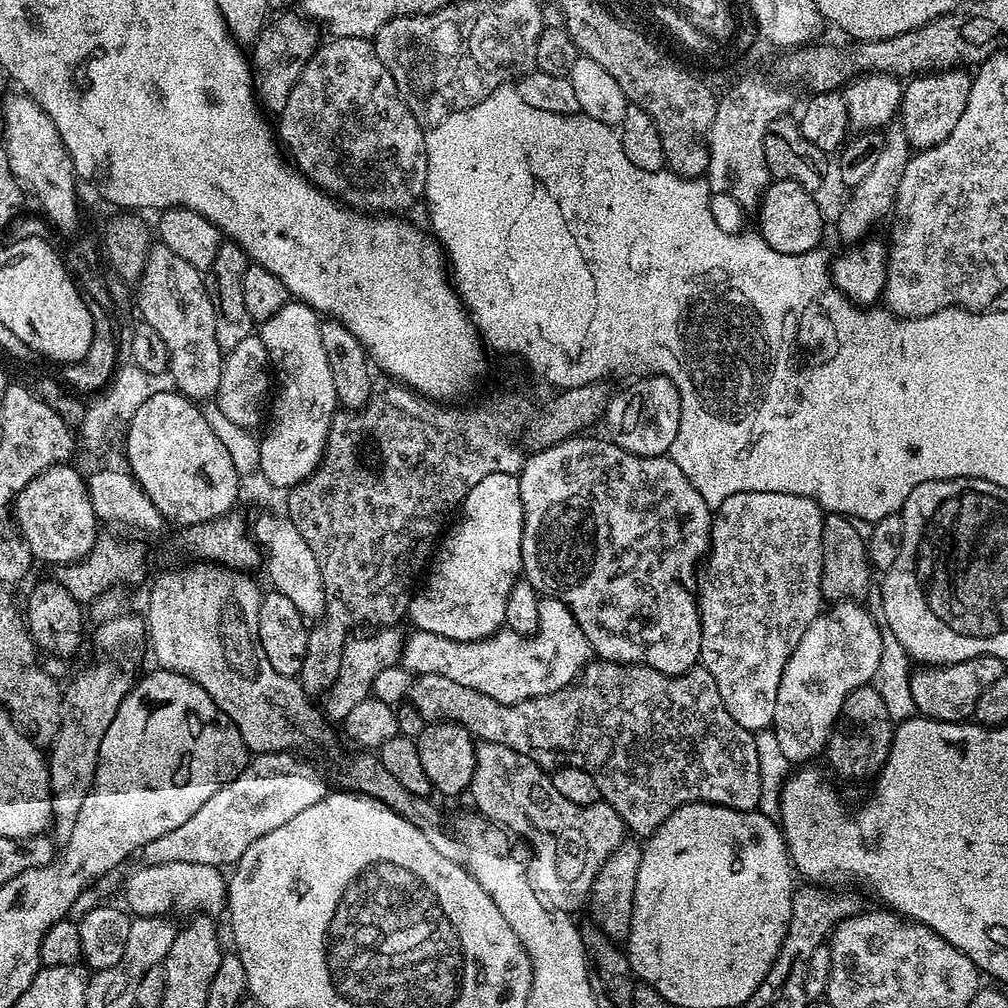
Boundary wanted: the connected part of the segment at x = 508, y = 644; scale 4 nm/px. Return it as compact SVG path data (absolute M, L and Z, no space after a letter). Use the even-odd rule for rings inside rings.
M541 597L538 629L531 637L520 635L509 628L501 629L482 640L454 640L446 636L438 636L428 631L413 631L404 641L400 664L412 671L413 675L438 674L468 686L494 698L500 704L516 704L530 698L541 697L542 694L557 692L565 685L566 680L575 677L574 672L580 668L584 658L593 654L592 646L582 634L569 608L556 597Z

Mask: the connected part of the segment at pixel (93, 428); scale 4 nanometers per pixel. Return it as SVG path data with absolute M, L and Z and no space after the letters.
M126 336L117 347L117 367L115 369L114 375L109 383L109 386L105 389L102 389L96 393L93 393L89 400L90 402L86 406L84 416L82 418L82 434L80 430L80 436L82 436L86 443L88 444L100 444L105 438L108 430L115 424L116 421L125 423L128 419L131 419L131 416L137 412L138 406L142 404L148 397L153 397L154 394L160 392L169 392L174 387L172 373L168 370L156 373L148 373L148 371L142 369L140 365L137 364L136 360L133 358L134 346L136 342L131 336Z

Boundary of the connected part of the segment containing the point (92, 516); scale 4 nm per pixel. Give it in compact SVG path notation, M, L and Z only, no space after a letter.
M71 463L55 464L44 472L37 474L33 480L26 485L14 499L16 517L14 523L20 530L24 541L32 548L33 557L37 561L45 560L48 564L63 566L74 564L84 559L96 546L98 539L98 519L95 508L92 505L91 494L88 492L88 481L76 468L71 468Z

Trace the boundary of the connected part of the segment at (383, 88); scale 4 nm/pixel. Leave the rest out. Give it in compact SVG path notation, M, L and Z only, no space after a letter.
M335 37L329 39L329 41L329 44L324 42L317 47L316 53L312 55L310 62L302 70L294 90L290 90L290 94L286 98L286 106L278 114L278 120L280 120L280 128L278 124L279 143L283 145L287 155L294 161L295 167L306 179L324 184L325 187L332 188L333 191L343 193L344 196L348 196L349 200L352 200L352 203L369 208L389 208L394 214L407 213L404 211L416 199L419 201L423 197L424 187L426 186L428 167L426 166L426 150L424 149L425 129L414 118L414 114L410 114L406 102L400 97L400 91L390 74L390 70L386 70L386 66L382 64L382 58L378 58L376 45L371 39Z

